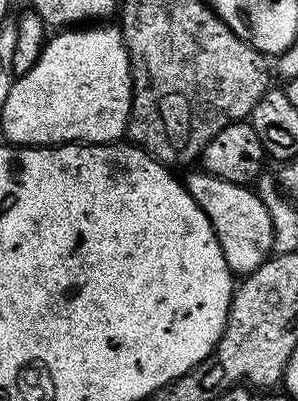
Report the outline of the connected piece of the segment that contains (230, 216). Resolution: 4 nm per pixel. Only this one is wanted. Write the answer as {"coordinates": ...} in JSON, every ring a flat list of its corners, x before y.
{"coordinates":[[196,169,186,172,185,186,197,201,197,205,209,217,211,228,219,239,221,249,231,271,239,277,256,271,268,259,275,246,275,230,269,217,269,209,262,198,250,186,225,181,208,171]]}

